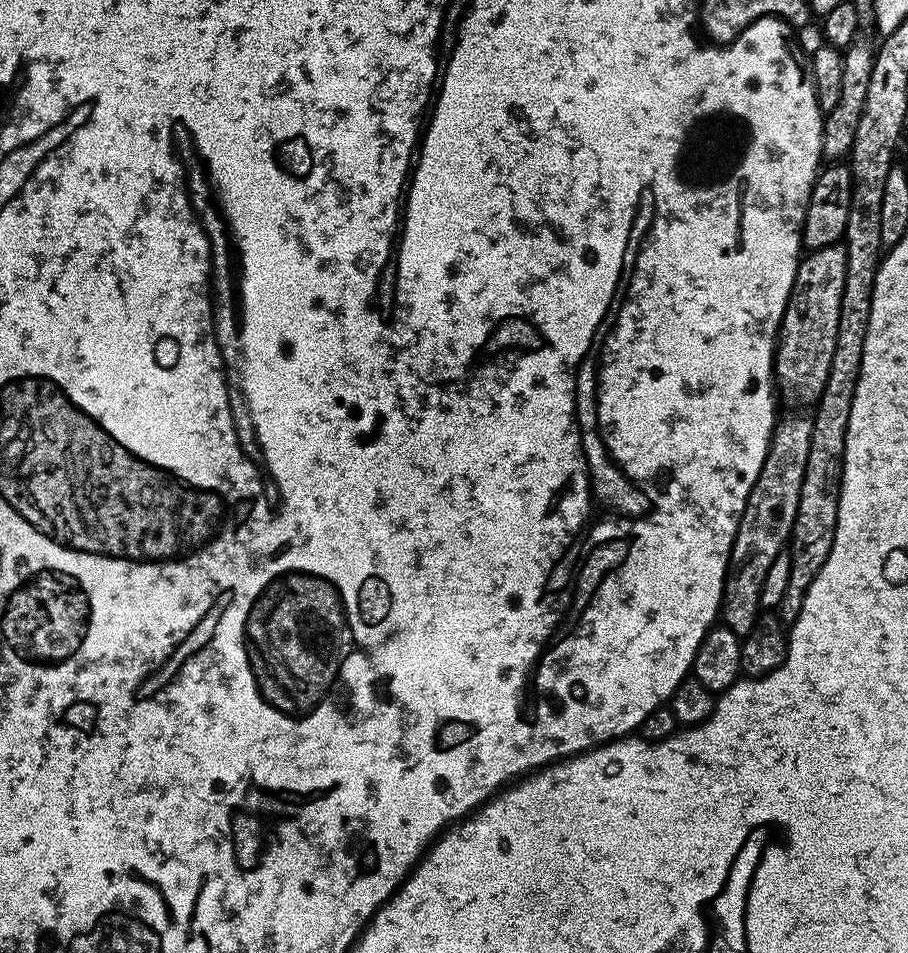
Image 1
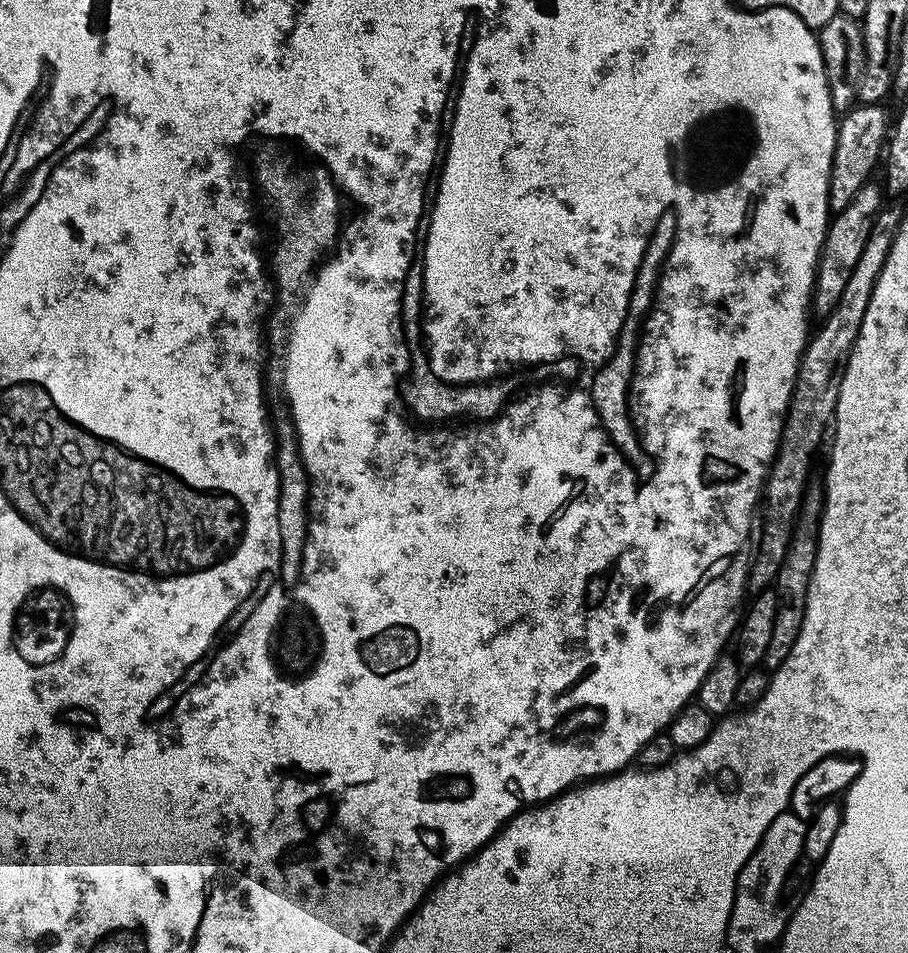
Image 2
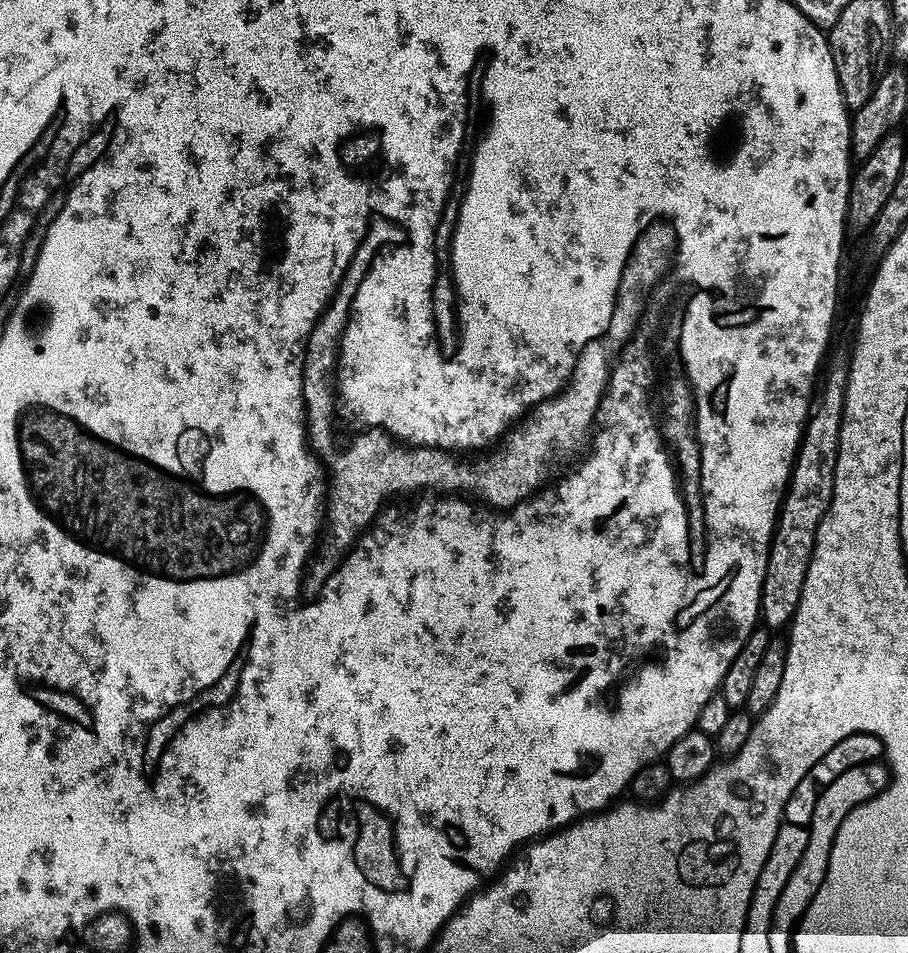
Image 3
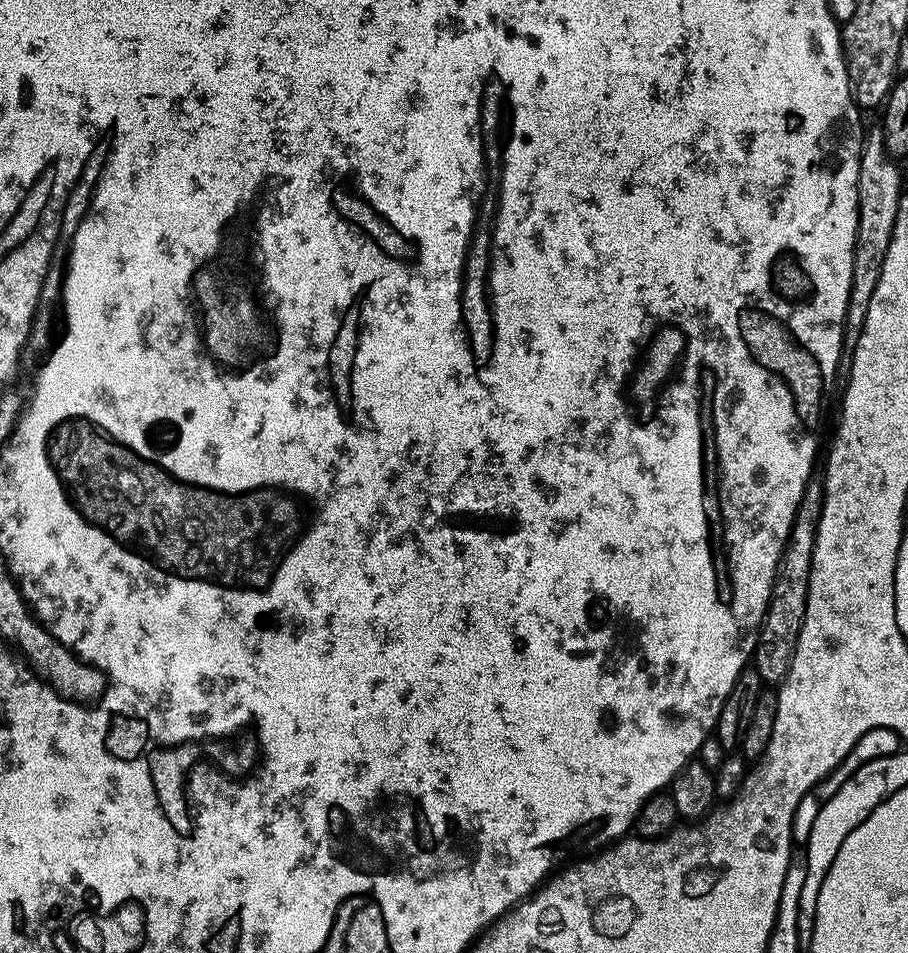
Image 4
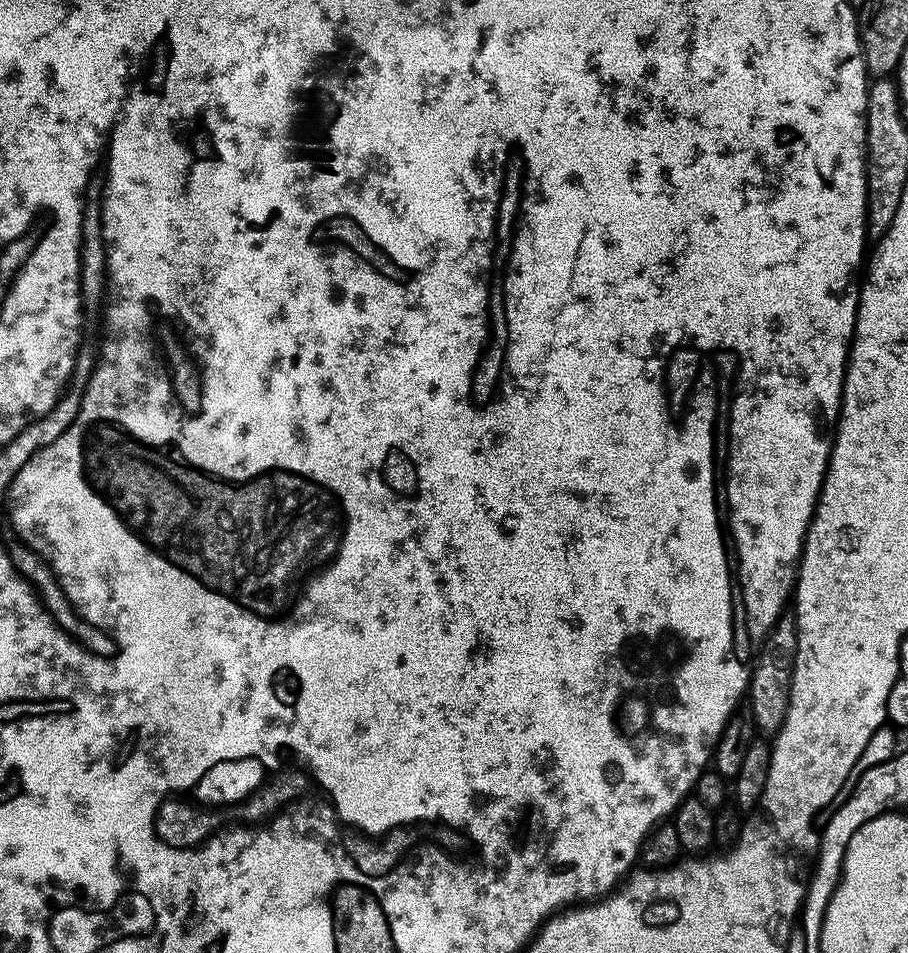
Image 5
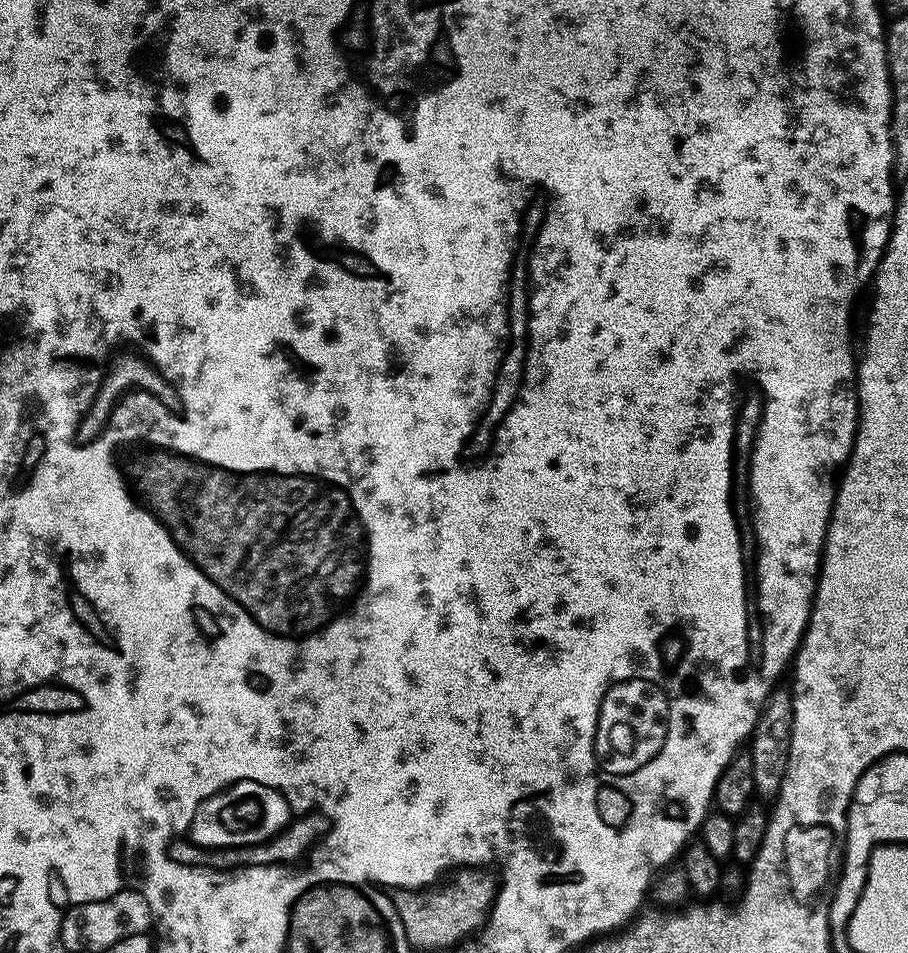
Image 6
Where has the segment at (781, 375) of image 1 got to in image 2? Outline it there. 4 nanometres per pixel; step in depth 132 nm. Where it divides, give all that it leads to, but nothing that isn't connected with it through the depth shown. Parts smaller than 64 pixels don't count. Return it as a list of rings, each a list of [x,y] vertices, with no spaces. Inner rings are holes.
[[[869,182],[854,194],[854,199],[846,210],[835,213],[831,217],[828,233],[820,247],[820,257],[816,263],[816,286],[812,289],[812,308],[826,314],[842,298],[842,289],[846,286],[846,278],[854,271],[862,249],[866,247],[866,238],[870,238],[870,230],[874,226],[874,218],[885,207],[886,192],[879,183]]]

